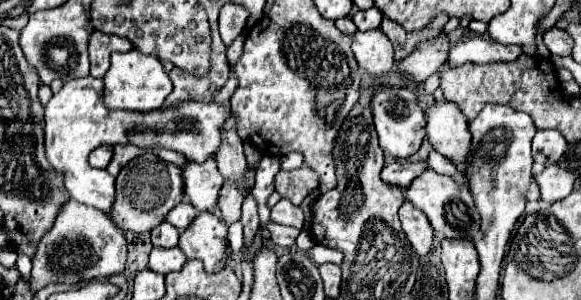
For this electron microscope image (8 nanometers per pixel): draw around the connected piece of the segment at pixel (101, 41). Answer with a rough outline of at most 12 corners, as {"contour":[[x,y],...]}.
{"contour":[[94,31],[88,39],[90,75],[104,77],[112,51],[130,51],[118,35]]}

